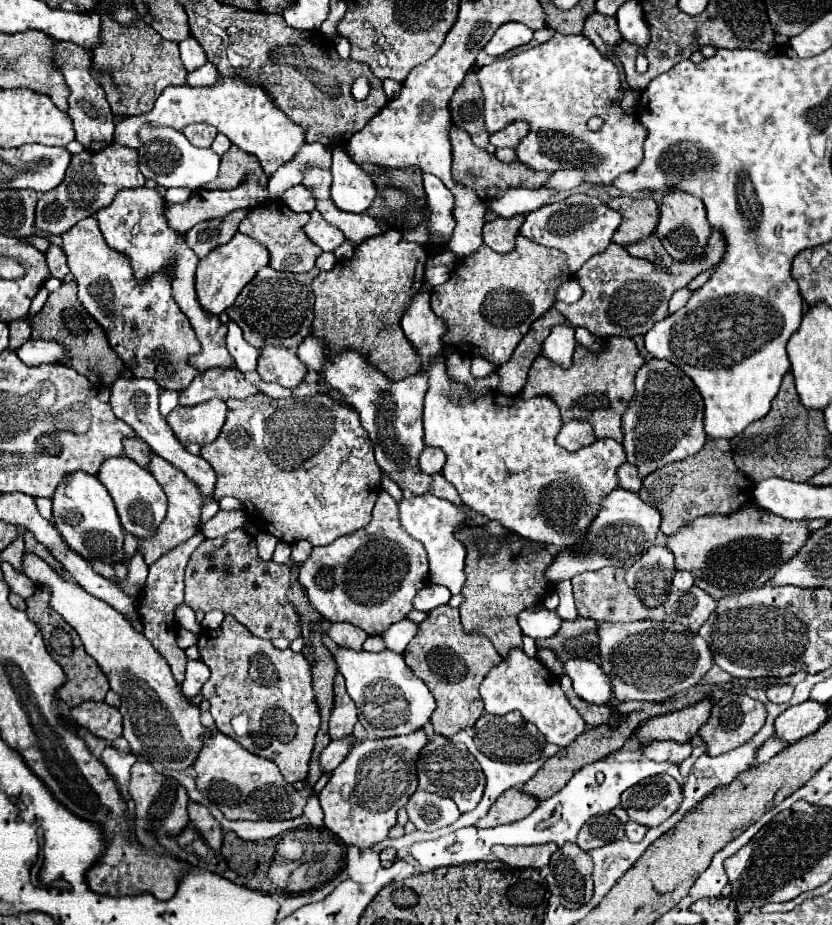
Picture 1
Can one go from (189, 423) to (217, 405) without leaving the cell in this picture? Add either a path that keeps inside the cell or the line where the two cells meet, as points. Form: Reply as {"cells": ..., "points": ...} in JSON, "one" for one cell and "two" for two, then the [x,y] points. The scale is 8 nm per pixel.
{"cells":"one","points":[[206,422]]}

